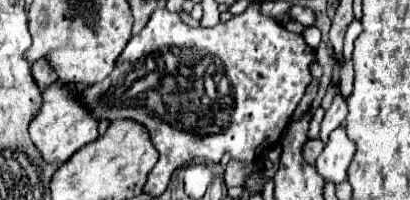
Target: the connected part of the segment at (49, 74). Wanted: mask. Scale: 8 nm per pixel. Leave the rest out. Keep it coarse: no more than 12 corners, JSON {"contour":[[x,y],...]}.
{"contour":[[47,60],[31,64],[31,72],[39,88],[57,82],[55,70]]}

